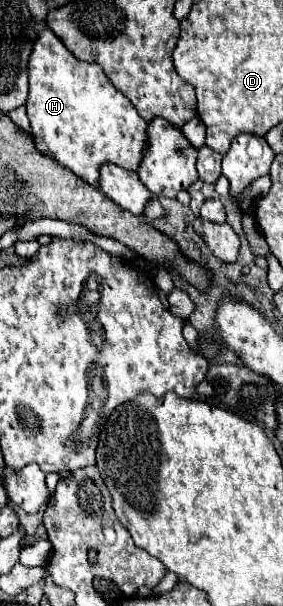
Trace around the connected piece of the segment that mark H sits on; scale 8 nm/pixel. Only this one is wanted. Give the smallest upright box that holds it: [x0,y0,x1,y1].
[26,28,148,186]

